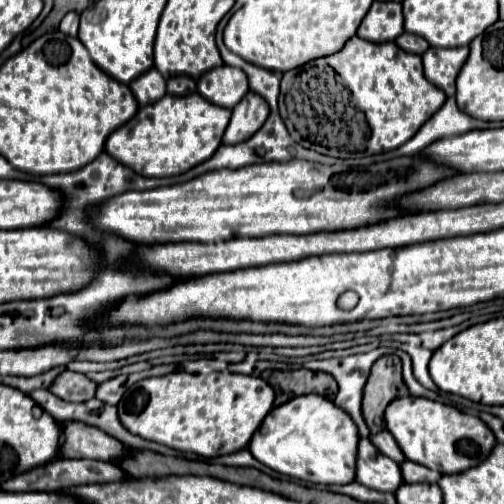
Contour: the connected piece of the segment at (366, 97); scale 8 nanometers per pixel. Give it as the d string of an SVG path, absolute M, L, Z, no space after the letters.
M355 35L341 51L325 59L329 67L339 71L357 105L363 107L367 125L371 129L365 156L401 147L447 99L441 89L423 77L421 57L403 53L403 49L399 49L395 43L369 43Z

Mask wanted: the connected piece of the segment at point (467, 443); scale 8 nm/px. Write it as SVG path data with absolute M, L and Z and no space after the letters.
M399 397L385 411L385 423L405 457L413 463L435 469L443 475L463 473L473 469L491 455L495 447L495 435L479 417L465 415L451 405L443 405L423 397Z

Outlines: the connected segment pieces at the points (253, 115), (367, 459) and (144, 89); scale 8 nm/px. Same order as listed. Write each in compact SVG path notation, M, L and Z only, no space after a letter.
M249 91L243 97L243 101L239 101L239 105L235 105L233 109L233 117L223 135L223 145L235 145L247 141L261 129L267 115L269 115L267 101L261 95Z
M371 439L359 441L359 455L357 455L357 477L361 485L375 489L375 491L389 491L395 493L403 485L403 473L399 463L383 457L371 443Z
M149 69L143 73L143 77L137 77L135 81L129 83L135 99L139 105L149 105L159 101L167 91L165 91L165 79L157 69Z

